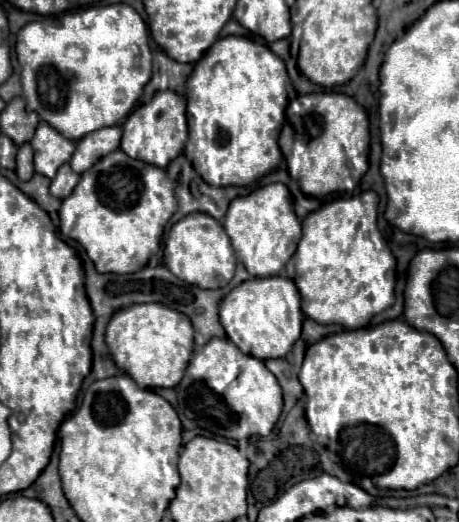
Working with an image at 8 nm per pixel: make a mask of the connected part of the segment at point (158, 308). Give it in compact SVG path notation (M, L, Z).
M133 304L113 314L105 342L115 364L141 388L173 388L181 382L193 352L193 326L185 314L165 304Z

